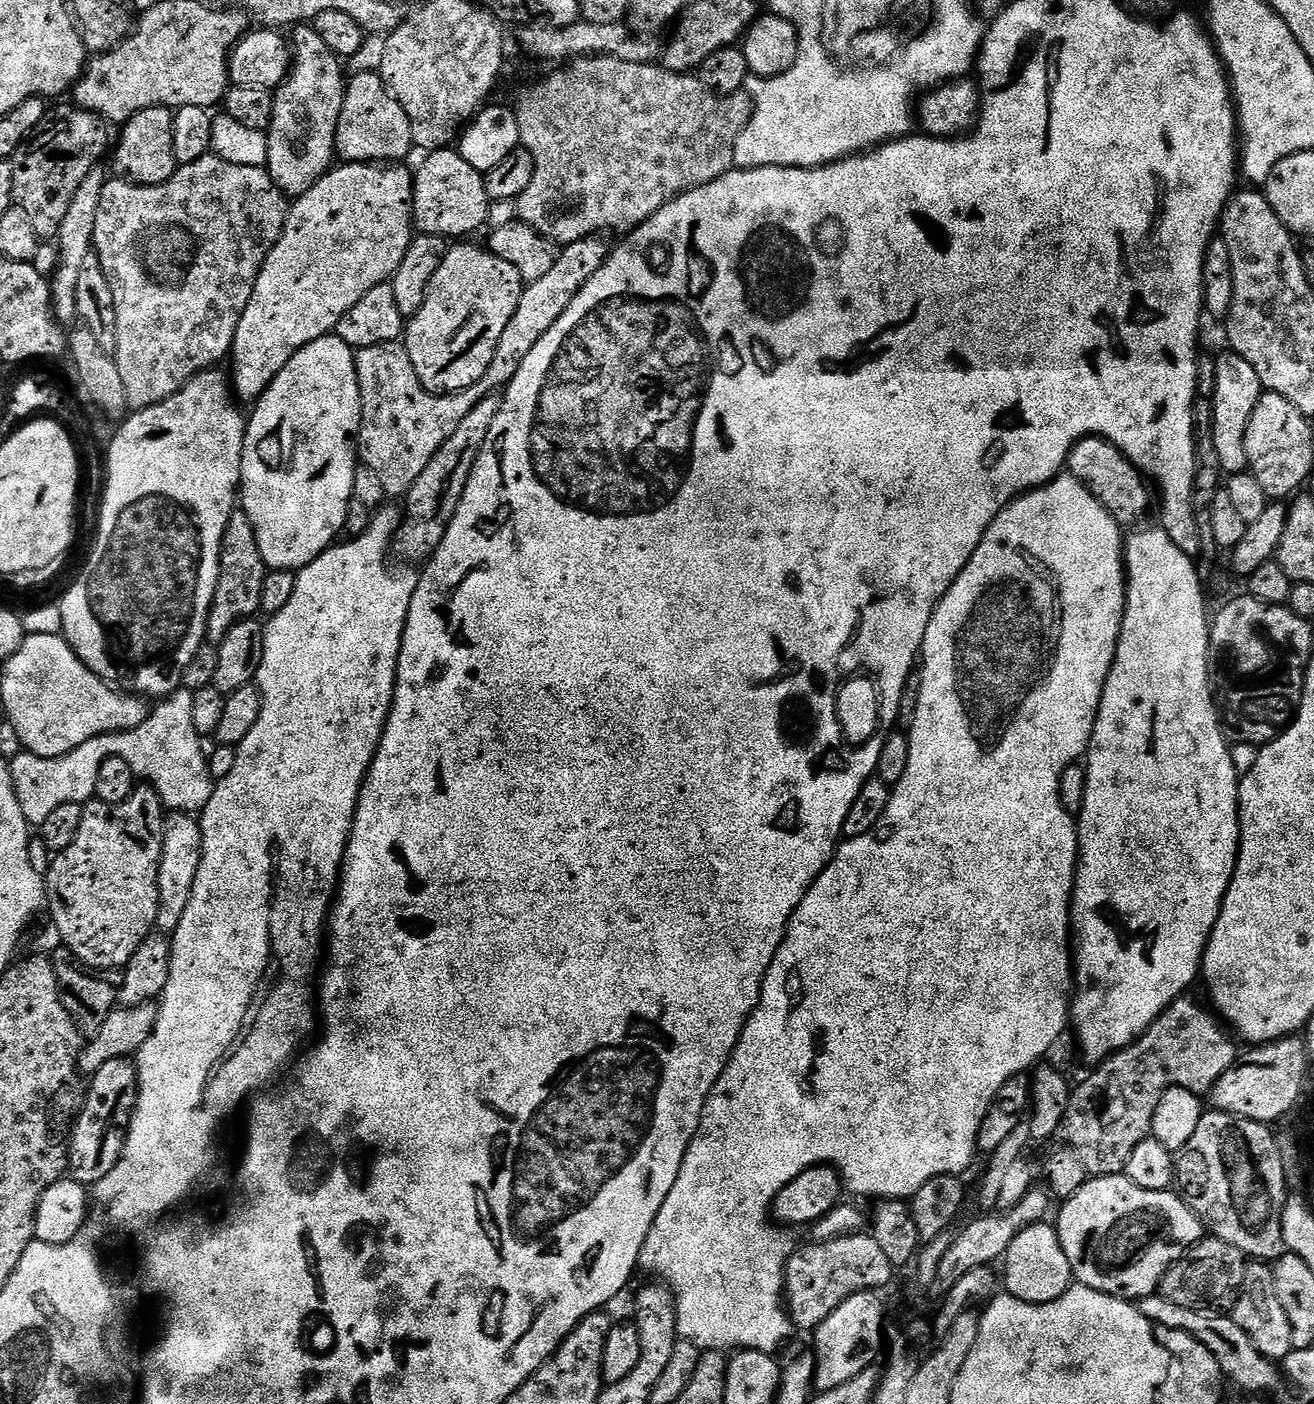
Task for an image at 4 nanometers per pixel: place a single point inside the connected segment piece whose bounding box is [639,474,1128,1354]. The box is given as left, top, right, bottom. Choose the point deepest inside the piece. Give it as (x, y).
(930, 962)

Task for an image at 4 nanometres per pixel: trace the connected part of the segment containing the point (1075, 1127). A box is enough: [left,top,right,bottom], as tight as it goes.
[1058,994,1238,1177]

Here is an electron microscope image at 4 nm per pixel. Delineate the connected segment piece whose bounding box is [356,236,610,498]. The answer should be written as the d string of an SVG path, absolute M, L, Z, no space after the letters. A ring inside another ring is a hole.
M587 236L578 242L563 245L557 251L556 261L554 266L550 266L549 272L538 278L538 282L525 287L518 310L514 310L514 318L506 322L506 330L502 330L502 338L498 338L498 350L494 350L494 358L490 366L486 366L486 374L482 374L482 378L478 378L478 382L466 390L447 394L425 390L418 374L414 374L414 362L410 362L410 354L403 343L366 346L356 352L358 386L362 398L358 460L363 467L378 474L385 497L407 497L414 482L418 482L418 474L430 466L430 458L434 458L446 438L450 438L450 434L462 426L462 418L466 418L466 414L470 414L470 410L474 410L482 398L493 395L497 390L507 389L522 362L526 362L526 354L538 346L538 338L542 338L542 334L546 334L546 330L550 330L550 326L562 318L582 286L586 286L589 278L598 274L608 260L610 247L604 240L607 239Z

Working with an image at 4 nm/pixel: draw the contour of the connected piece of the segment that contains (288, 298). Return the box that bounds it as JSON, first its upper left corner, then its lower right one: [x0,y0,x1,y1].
[230,162,414,402]

